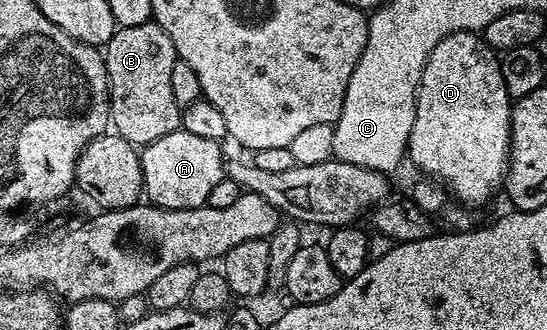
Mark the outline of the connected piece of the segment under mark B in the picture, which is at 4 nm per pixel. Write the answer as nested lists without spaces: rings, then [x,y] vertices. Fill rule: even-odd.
[[[153,20],[140,23],[136,27],[115,28],[112,39],[104,46],[108,91],[110,92],[110,125],[135,147],[145,147],[156,139],[164,139],[172,131],[182,127],[182,109],[172,95],[172,67],[176,67],[178,52],[164,30]]]

